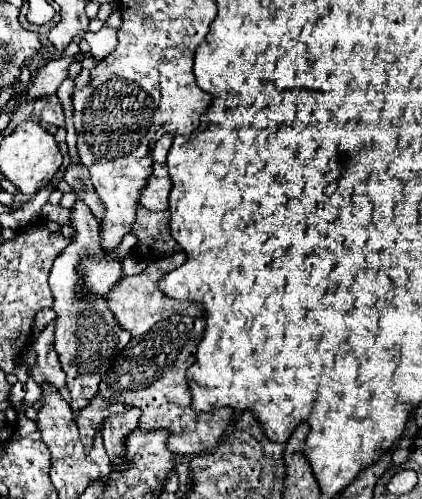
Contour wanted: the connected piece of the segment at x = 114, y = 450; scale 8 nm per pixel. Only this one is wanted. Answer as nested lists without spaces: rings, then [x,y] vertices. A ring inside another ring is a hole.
[[[128,407],[124,413],[120,413],[118,417],[108,417],[108,423],[104,423],[102,439],[114,471],[126,471],[130,465],[126,459],[124,443],[126,437],[138,427],[138,417],[140,417],[140,409]]]

